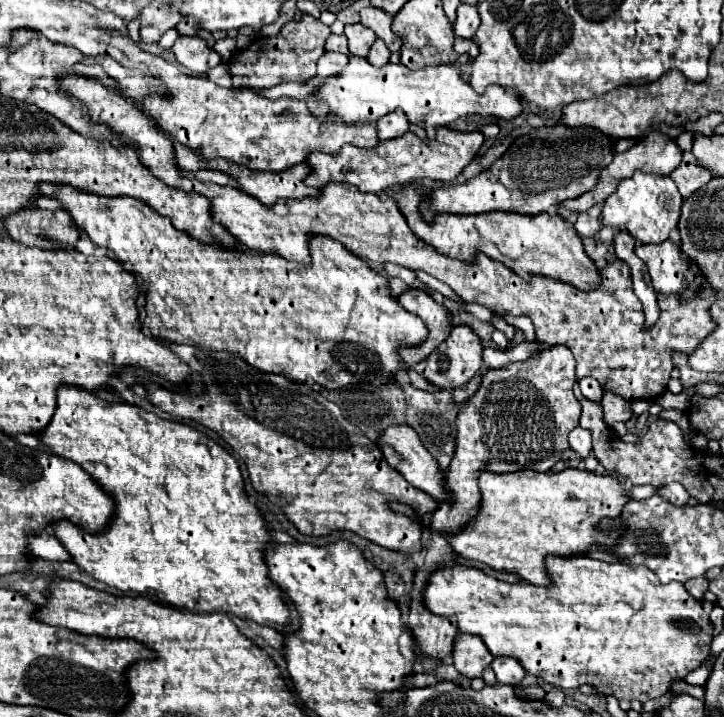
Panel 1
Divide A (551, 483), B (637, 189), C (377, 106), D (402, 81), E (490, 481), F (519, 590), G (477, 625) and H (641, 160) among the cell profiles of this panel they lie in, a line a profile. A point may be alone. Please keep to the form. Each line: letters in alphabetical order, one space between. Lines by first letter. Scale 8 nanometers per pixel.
A E
B
C D
F G
H

